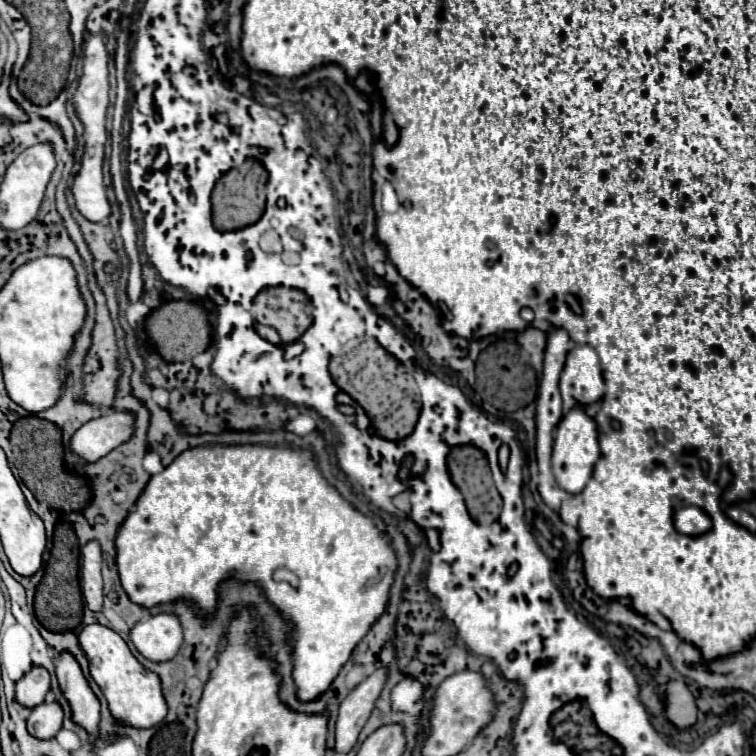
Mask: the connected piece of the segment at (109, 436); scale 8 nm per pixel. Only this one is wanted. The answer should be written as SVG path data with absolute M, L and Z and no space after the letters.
M113 410L109 416L99 416L81 426L71 440L71 450L79 454L83 464L95 462L119 444L127 442L133 434L135 414L127 410Z

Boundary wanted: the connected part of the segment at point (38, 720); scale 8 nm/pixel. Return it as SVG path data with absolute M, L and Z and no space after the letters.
M57 700L41 702L31 710L27 718L27 730L29 734L37 738L53 738L63 724L63 706Z

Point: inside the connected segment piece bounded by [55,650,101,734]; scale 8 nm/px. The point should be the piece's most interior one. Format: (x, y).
(85, 705)

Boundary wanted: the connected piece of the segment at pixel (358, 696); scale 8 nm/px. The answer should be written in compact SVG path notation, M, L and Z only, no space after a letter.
M377 668L369 678L365 678L339 706L339 716L335 724L337 734L337 752L349 752L357 742L357 736L363 724L369 720L375 702L385 688L389 676L389 668Z

